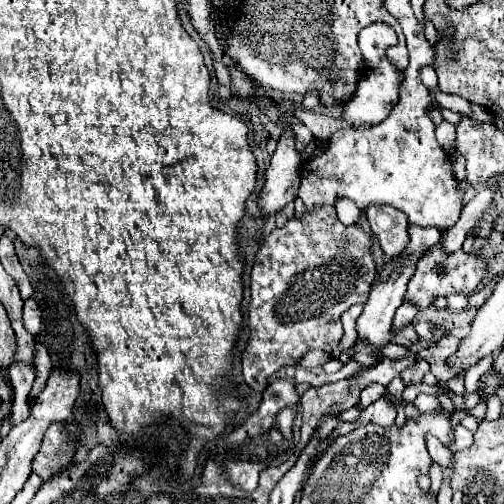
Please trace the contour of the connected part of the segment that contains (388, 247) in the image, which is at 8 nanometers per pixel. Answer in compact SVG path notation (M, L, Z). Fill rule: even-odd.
M369 207L365 215L381 249L389 257L397 257L409 243L407 215L395 207Z

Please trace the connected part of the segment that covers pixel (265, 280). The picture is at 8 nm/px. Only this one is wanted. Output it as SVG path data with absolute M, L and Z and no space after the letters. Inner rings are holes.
M315 207L313 211L305 211L301 217L289 219L283 227L275 227L263 239L251 271L251 303L247 321L249 341L241 357L243 379L253 391L261 393L275 371L287 365L297 365L309 349L323 349L327 353L335 349L343 337L343 311L351 305L365 303L377 277L377 265L371 253L373 243L373 237L359 225L343 225L335 215L335 207Z

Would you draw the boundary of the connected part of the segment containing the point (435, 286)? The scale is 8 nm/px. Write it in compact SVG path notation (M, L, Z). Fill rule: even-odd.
M443 243L433 245L417 263L417 271L409 281L407 287L407 299L411 299L419 309L427 309L435 297L447 297L451 293L461 295L473 295L479 283L487 275L487 263L477 257L475 253L467 253L463 249L459 251L443 251Z

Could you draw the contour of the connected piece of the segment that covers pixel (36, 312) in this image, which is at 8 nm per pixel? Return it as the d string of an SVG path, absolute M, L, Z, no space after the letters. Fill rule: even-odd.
M27 299L23 305L23 321L29 333L37 335L41 331L41 309L37 307L35 299Z

